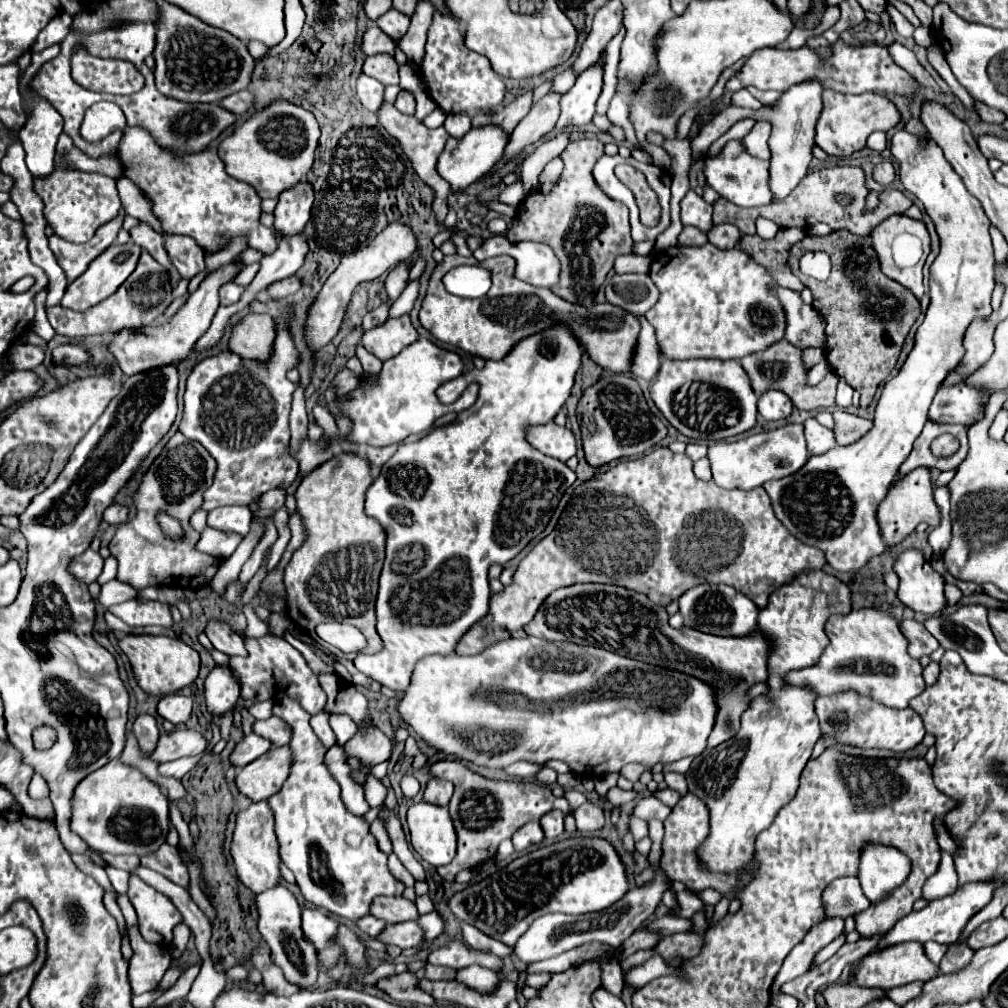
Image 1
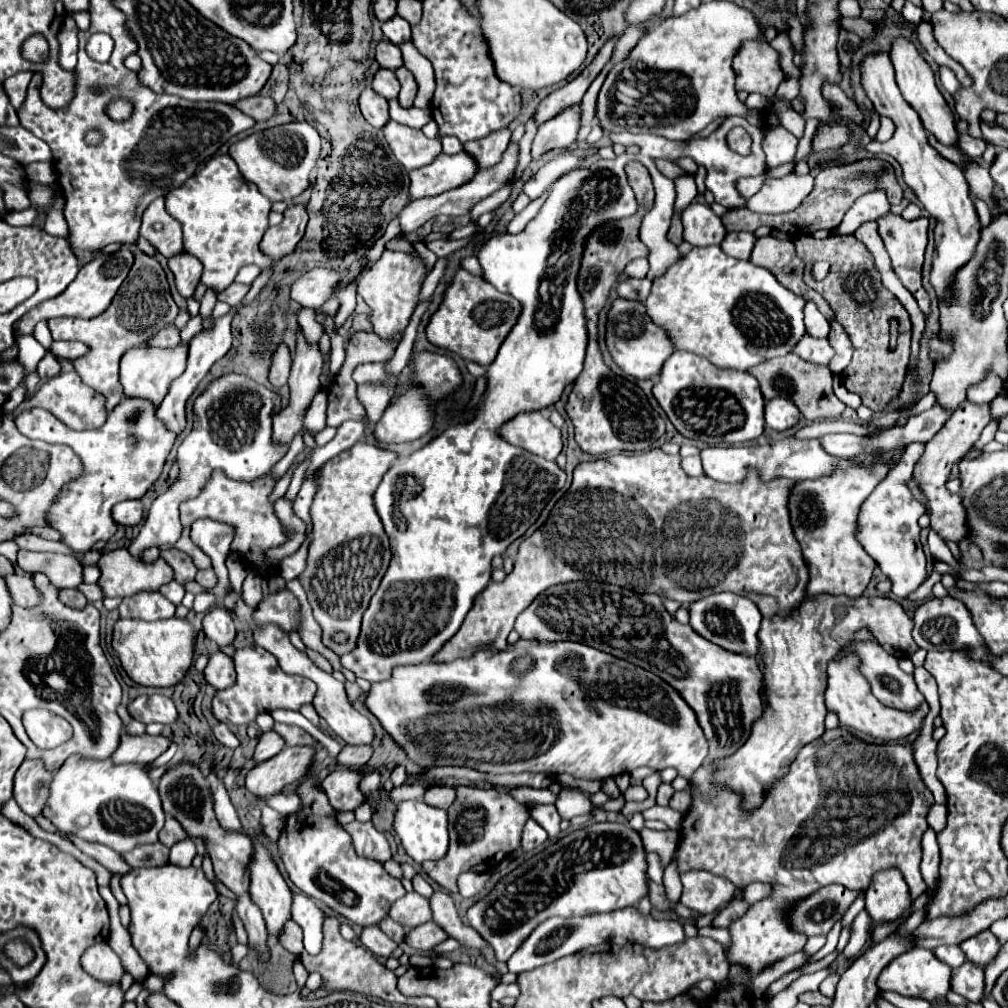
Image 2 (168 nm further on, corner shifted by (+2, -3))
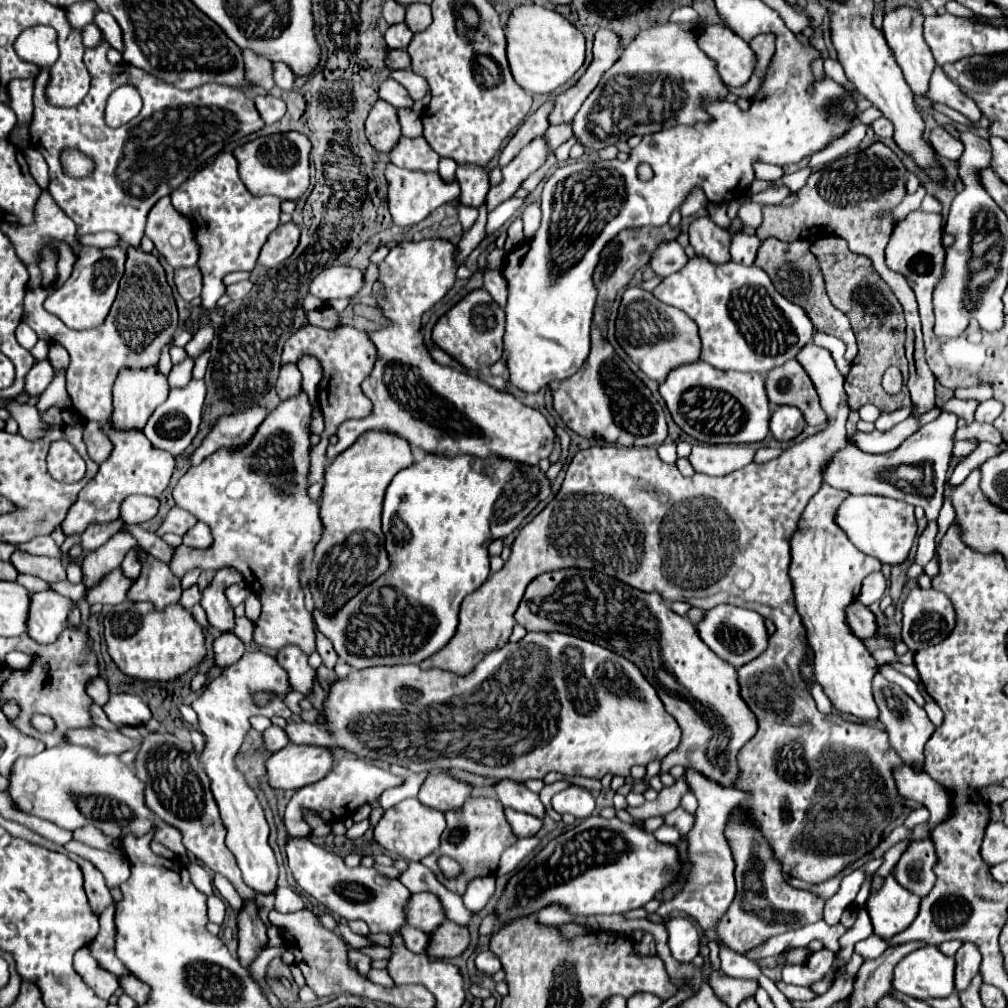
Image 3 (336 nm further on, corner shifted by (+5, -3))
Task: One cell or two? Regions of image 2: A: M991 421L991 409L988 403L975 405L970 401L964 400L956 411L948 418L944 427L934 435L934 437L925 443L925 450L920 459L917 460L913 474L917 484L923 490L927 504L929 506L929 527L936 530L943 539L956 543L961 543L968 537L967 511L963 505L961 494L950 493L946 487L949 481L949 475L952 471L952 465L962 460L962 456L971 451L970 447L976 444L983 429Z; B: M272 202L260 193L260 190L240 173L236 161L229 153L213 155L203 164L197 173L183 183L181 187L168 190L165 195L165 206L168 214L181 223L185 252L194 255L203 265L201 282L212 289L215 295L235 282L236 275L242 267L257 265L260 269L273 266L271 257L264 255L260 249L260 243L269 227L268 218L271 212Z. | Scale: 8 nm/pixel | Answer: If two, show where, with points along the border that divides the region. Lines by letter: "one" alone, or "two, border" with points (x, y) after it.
A: one
B: one

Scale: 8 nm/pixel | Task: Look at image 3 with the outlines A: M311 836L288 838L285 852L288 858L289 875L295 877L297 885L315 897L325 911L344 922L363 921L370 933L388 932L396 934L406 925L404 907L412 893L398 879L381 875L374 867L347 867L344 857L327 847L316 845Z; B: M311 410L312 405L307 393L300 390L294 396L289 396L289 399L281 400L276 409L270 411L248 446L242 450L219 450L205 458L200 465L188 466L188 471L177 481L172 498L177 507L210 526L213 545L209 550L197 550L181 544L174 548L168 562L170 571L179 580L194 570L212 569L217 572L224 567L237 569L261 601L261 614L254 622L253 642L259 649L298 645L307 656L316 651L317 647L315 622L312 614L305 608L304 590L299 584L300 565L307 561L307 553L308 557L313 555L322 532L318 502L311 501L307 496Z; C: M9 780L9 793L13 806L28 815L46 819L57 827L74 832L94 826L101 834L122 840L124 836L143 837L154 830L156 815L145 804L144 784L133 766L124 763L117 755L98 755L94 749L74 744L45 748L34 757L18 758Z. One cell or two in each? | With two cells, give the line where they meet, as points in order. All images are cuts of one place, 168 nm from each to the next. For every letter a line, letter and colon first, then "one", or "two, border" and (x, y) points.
A: one
B: one
C: one

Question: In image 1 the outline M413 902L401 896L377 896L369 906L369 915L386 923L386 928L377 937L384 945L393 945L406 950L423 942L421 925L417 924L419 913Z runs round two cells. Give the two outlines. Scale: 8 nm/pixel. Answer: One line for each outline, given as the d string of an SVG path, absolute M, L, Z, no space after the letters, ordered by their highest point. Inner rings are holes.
M377 896L369 906L369 915L384 921L386 925L417 921L419 913L413 902L401 896Z
M407 921L387 925L379 934L377 940L384 945L398 947L402 951L420 946L423 942L423 935L421 925L418 925L417 921Z

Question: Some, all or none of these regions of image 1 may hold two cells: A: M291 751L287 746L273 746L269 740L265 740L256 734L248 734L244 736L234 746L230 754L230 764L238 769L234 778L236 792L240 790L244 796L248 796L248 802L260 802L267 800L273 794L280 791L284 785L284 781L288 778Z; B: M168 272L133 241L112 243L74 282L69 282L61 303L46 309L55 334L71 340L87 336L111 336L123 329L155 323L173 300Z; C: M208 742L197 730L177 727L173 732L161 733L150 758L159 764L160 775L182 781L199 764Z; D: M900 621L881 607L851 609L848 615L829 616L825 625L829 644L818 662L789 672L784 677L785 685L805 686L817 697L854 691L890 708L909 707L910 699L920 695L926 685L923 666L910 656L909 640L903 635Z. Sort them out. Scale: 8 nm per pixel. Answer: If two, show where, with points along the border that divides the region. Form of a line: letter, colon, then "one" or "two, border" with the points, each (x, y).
A: two, border (272, 745), (267, 751), (245, 763), (238, 770)
B: two, border (141, 249), (136, 266), (129, 276), (101, 302), (84, 311), (75, 311), (60, 305)
C: two, border (200, 757), (193, 755), (182, 756), (162, 762), (159, 765)
D: one

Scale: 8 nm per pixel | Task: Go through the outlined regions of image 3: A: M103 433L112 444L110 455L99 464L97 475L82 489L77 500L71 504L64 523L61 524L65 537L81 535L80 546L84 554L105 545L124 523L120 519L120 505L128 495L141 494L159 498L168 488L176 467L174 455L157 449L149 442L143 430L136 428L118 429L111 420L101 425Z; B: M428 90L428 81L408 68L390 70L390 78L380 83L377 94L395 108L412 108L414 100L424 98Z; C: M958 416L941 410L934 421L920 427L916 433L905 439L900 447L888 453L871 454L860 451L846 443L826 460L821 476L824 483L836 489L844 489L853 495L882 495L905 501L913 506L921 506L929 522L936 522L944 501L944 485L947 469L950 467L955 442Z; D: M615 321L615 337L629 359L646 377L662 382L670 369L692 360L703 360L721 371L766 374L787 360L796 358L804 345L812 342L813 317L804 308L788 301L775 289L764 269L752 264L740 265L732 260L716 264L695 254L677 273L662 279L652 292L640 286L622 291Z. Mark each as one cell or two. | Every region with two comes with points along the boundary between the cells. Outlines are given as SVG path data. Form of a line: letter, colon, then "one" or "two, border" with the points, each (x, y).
A: two, border (119, 518), (111, 522), (92, 523), (80, 534)
B: two, border (390, 78), (396, 80), (413, 100)
C: one
D: two, border (652, 292), (658, 300), (680, 308), (695, 323), (700, 343), (700, 359)

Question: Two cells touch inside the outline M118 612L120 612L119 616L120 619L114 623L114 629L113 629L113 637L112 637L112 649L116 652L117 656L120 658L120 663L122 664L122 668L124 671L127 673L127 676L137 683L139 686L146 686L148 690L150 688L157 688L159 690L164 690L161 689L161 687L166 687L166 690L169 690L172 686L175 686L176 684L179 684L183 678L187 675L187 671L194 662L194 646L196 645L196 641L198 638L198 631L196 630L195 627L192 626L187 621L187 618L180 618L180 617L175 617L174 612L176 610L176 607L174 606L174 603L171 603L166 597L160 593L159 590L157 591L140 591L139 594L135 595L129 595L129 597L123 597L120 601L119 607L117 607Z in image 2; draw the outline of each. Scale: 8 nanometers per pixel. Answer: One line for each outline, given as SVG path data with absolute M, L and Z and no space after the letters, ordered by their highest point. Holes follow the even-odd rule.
M157 590L140 591L139 594L123 597L117 609L120 618L153 622L174 616L176 607Z
M171 616L169 619L164 619L164 620L158 620L158 621L153 621L153 622L148 622L140 619L128 619L128 618L120 618L114 623L114 629L113 629L113 637L112 637L112 649L116 652L117 656L120 658L120 663L122 664L122 668L124 671L127 673L127 676L137 683L139 686L146 686L148 690L150 688L157 688L159 690L164 690L161 689L161 687L166 687L166 690L169 690L172 686L175 686L176 684L179 684L183 678L187 675L187 671L194 662L194 646L196 645L196 641L198 638L198 631L196 630L195 627L192 626L187 621L187 618L180 618L180 617L175 617Z

